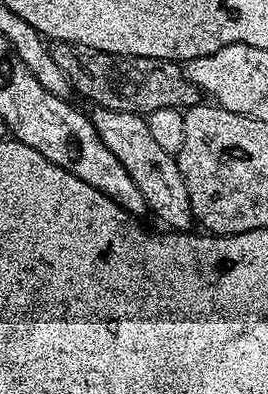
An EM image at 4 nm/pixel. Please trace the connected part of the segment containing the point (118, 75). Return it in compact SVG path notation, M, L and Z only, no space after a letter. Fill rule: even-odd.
M53 42L54 65L68 78L69 88L96 107L147 117L154 109L187 109L201 102L202 92L185 77L181 64L167 59L115 55L77 43Z

